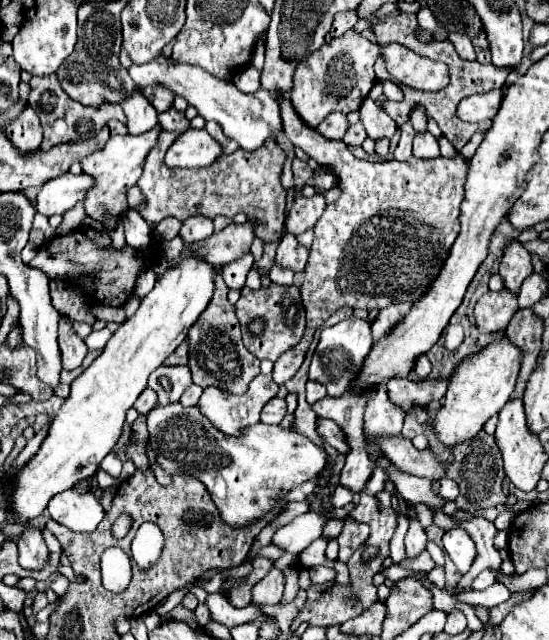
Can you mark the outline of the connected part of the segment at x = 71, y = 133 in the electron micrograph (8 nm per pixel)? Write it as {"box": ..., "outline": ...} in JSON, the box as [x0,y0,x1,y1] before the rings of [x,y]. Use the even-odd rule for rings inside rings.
{"box":[29,76,127,152],"outline":[[[43,76],[31,78],[31,96],[29,96],[29,106],[37,112],[41,126],[45,130],[45,138],[41,148],[47,152],[49,148],[63,144],[63,142],[77,142],[77,140],[89,140],[93,134],[101,132],[101,128],[111,120],[117,118],[119,122],[127,124],[127,116],[123,114],[123,110],[119,108],[119,104],[101,104],[97,108],[93,106],[83,106],[81,102],[73,100],[71,96],[65,94],[65,90],[61,88],[61,82],[57,76]]]}

